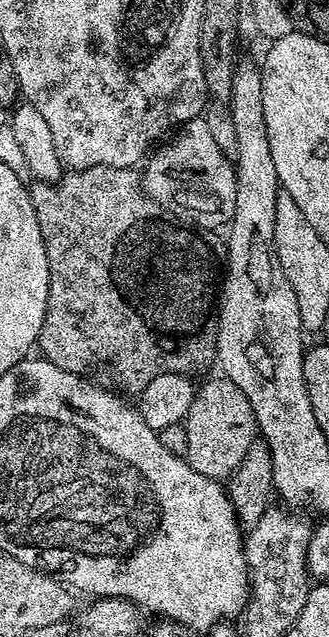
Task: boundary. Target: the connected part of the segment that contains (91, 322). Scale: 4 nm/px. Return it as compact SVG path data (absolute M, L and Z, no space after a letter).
M97 166L69 170L55 184L33 182L28 185L31 206L35 210L35 218L39 218L39 234L43 234L43 242L47 250L47 266L49 267L49 285L47 286L47 306L41 332L37 336L36 347L41 348L40 355L50 360L55 366L67 370L71 374L83 377L101 388L108 388L114 394L133 392L139 394L159 374L194 374L200 368L211 365L217 358L217 313L219 297L225 275L225 254L227 244L217 237L213 230L202 230L190 226L166 212L165 208L145 192L142 187L142 173L136 167L115 168L113 166Z

